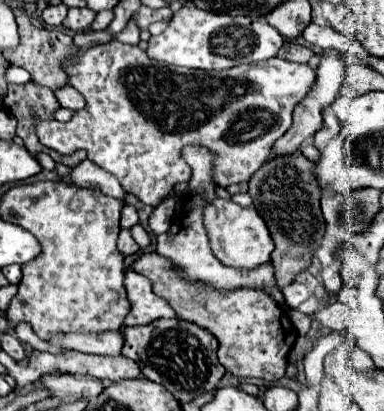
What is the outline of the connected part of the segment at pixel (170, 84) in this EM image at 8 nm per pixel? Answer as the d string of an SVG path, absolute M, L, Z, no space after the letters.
M121 41L95 45L77 57L67 59L65 71L69 75L69 83L83 93L87 105L75 112L69 122L60 123L55 119L39 121L39 141L59 153L85 149L87 159L113 173L127 193L133 193L143 203L153 207L159 205L177 183L189 179L187 163L181 159L181 147L187 143L203 143L217 151L213 179L219 187L249 181L255 169L269 159L273 143L291 127L293 107L299 99L303 99L303 95L307 95L315 81L315 71L307 63L293 63L279 57L225 71L199 71L149 59L139 45L127 45Z

